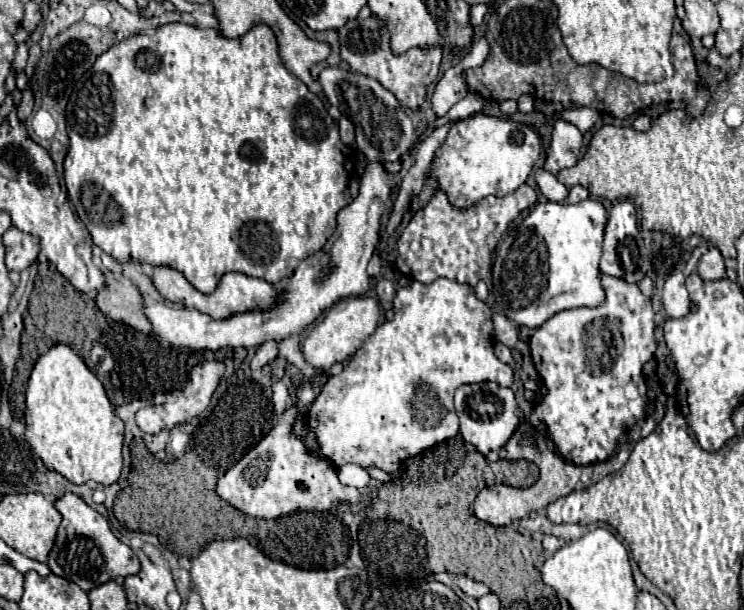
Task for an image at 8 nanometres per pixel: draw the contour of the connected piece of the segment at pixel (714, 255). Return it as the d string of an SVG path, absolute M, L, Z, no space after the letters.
M710 245L708 251L700 257L698 275L704 277L704 279L722 279L722 277L726 277L724 257L720 255L720 251L714 245Z

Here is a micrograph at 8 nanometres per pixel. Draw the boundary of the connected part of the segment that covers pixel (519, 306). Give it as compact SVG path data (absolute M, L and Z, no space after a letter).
M584 199L580 203L536 203L522 225L508 233L498 245L494 259L494 297L498 309L518 325L540 327L552 315L564 309L598 307L604 303L604 289L600 285L598 261L602 255L602 239L608 213L598 199Z

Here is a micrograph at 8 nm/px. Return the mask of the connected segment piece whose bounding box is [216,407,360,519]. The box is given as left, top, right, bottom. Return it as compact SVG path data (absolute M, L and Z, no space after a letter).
M288 407L280 413L278 423L268 435L218 479L216 493L248 517L276 519L298 509L326 511L338 503L360 503L360 491L342 485L336 467L328 459L308 453L304 441L294 433L296 415L296 407Z

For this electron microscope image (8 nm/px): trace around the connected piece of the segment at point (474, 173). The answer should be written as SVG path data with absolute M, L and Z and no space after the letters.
M478 113L452 123L444 145L436 151L430 175L438 179L438 189L444 189L456 207L468 207L486 195L514 193L530 175L540 149L540 137L532 127Z

